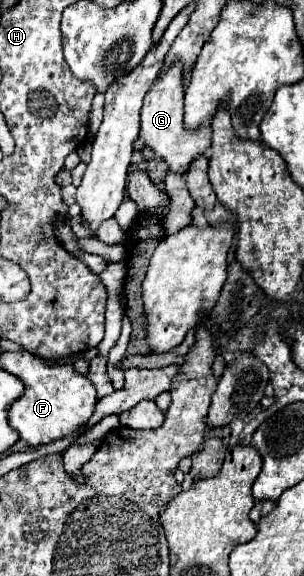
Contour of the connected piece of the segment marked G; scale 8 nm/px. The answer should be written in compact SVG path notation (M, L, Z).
M175 63L161 79L153 83L149 93L145 95L143 109L141 109L141 133L133 144L134 150L151 149L159 159L169 165L169 171L185 175L189 165L199 157L205 155L211 145L211 131L199 131L197 135L189 135L183 129L183 71L181 63Z

